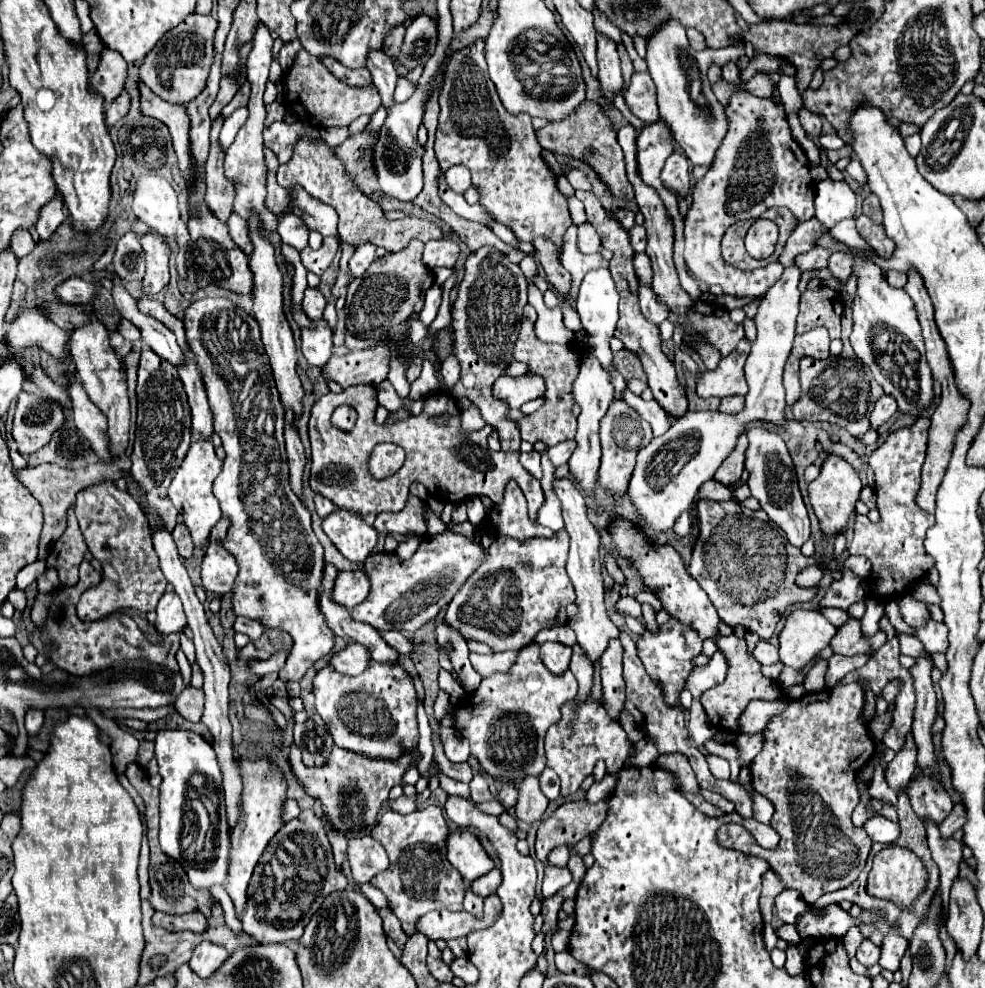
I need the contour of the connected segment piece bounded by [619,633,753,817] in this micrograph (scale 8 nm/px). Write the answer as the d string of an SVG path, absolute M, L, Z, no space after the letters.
M621 633L619 635L623 647L625 647L625 655L623 655L623 677L625 677L625 683L627 683L627 701L625 701L625 709L633 715L635 723L639 727L643 727L643 733L645 737L653 739L659 747L659 753L673 753L673 751L679 751L679 753L685 753L689 757L689 763L691 767L695 769L697 773L697 781L703 789L711 789L711 791L717 791L721 793L725 799L733 801L735 803L735 811L743 817L751 817L753 811L751 811L751 795L737 783L731 783L731 781L719 781L711 775L711 771L707 769L707 761L705 761L705 755L693 745L693 741L689 739L687 735L687 729L685 729L685 709L681 707L667 707L665 701L663 701L663 693L659 691L659 687L651 681L651 677L647 675L647 671L643 669L643 663L639 661L637 657L637 649L635 649L635 641L627 635L627 633Z

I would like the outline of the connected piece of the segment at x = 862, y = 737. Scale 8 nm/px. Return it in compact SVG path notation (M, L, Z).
M857 683L819 693L805 693L801 699L793 701L785 713L769 721L765 729L763 753L759 753L751 763L753 787L773 803L775 813L771 827L781 835L777 849L765 851L761 857L767 859L785 889L801 891L809 905L829 891L849 887L863 871L873 845L865 829L851 823L851 813L859 803L855 775L873 757L873 741L867 731L867 721L863 719L863 709L865 691Z

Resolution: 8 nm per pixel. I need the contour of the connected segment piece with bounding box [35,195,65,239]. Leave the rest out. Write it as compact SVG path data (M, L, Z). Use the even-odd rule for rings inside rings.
M55 195L51 199L51 203L47 203L43 207L43 213L39 213L39 225L35 225L39 237L49 239L55 233L55 229L61 225L63 219L65 219L63 201L59 201L59 195Z

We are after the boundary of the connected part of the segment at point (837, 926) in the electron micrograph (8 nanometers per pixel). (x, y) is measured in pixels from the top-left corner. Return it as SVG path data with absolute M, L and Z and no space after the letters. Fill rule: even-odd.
M839 905L827 907L827 913L817 919L817 915L811 913L811 909L805 913L803 921L797 923L797 931L801 941L817 939L817 941L827 941L827 939L841 939L849 927L861 925L861 917L853 919L847 911L843 911Z

